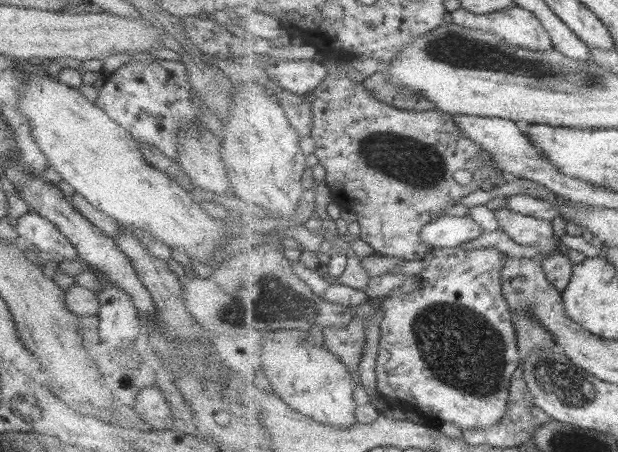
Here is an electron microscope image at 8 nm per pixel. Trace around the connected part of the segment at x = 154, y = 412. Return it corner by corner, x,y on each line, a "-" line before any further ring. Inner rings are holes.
156,385
147,386
137,393
135,411
139,413
141,421
149,423
151,427
157,427
157,429
173,427
173,417
171,417
166,395
163,395

